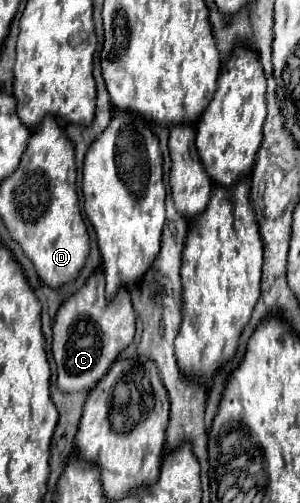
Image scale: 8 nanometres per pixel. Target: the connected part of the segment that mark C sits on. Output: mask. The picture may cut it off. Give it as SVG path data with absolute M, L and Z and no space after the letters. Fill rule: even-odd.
M93 272L87 282L73 294L69 296L57 310L55 322L53 322L53 358L57 366L57 386L63 392L79 392L79 390L91 390L103 374L107 374L109 366L115 362L121 350L125 350L135 336L135 314L131 306L129 292L125 288L119 288L117 292L117 302L107 300L105 296L105 276L103 272Z

